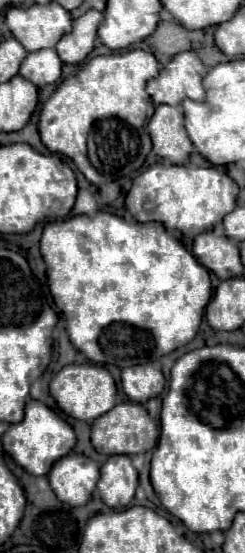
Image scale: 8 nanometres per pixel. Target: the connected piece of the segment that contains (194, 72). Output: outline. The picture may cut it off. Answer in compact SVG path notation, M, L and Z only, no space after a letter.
M180 52L176 54L160 74L148 82L148 94L154 104L170 104L176 106L182 100L190 98L196 102L204 102L202 78L206 74L204 64L196 56L196 52Z

